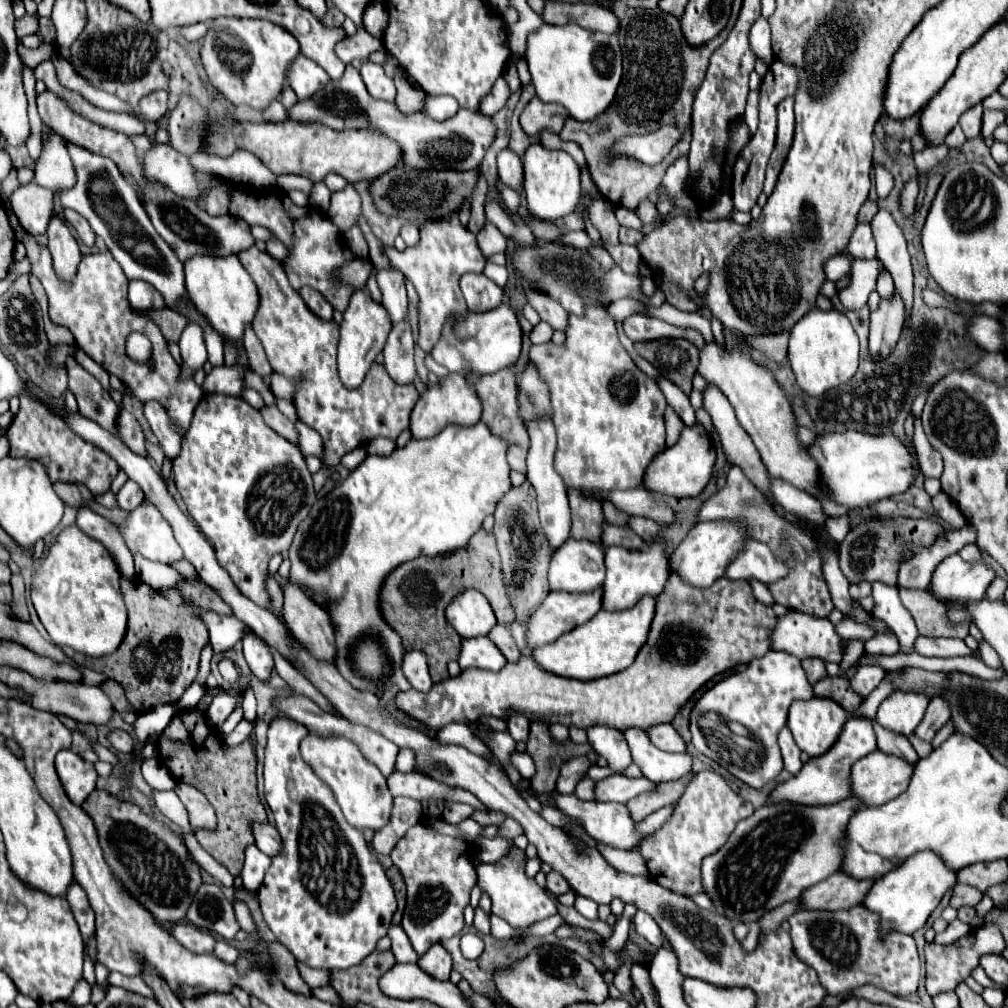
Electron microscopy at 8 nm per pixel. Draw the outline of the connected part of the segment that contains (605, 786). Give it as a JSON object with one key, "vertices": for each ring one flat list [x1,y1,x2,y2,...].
{"vertices":[[612,774,612,776,596,782,594,794,596,794,596,800,600,800,600,802,622,802,622,804,626,804,634,796,638,796,646,790,652,790,652,786,654,784,646,778,628,778,628,776]]}

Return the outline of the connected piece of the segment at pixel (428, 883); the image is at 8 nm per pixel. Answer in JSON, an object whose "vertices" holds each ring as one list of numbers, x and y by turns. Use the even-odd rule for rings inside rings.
{"vertices":[[424,816,408,834,396,844,392,862,400,870,406,884,406,910,402,928,408,934,414,950,422,956,432,944,448,940,464,928,464,908,470,902,470,890,476,886,476,866,472,856,474,844,462,836,438,834,432,824,446,822,444,818]]}

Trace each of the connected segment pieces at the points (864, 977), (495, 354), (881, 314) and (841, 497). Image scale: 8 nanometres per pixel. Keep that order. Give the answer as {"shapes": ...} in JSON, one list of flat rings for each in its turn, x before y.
{"shapes":[[[862,904,846,912,798,910,788,922,796,956,816,970,820,984,830,996,846,996,866,984,902,998,916,992,920,982,920,958,914,938,892,932,886,940,880,940,878,916,864,910]],[[500,304,496,310,488,310,482,314,468,314,466,318,452,324,450,330,444,332,440,342,434,346,430,356,446,366,450,372,472,372,472,374,492,374,516,364,522,350,522,328,516,310,508,304]],[[898,290,892,298,882,298,878,310,870,314,870,354,872,358,884,358,892,352,900,328,904,322,904,302]],[[848,430,844,434,818,434,814,444,808,446,808,454,820,462,820,474,824,474,824,490,836,498,842,506,864,508,882,498,904,492,914,480,914,456,900,440,890,434,870,436]]]}

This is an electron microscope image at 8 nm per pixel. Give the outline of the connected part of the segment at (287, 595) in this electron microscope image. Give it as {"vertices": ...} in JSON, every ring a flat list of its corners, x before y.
{"vertices":[[290,580,284,586,284,618,294,638,304,644,312,656,334,660,336,644,328,610,316,606,316,602]]}

